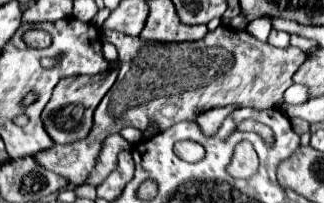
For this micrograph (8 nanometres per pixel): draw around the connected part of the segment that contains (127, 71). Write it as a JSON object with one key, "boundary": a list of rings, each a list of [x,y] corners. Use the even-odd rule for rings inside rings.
{"boundary":[[[219,26],[197,42],[163,44],[113,30],[103,30],[101,38],[117,46],[121,68],[115,86],[95,108],[91,132],[79,142],[53,146],[35,154],[35,160],[41,166],[65,176],[75,186],[83,184],[87,172],[93,170],[101,142],[107,136],[121,132],[125,126],[145,130],[155,122],[159,130],[165,130],[181,120],[193,120],[199,110],[205,112],[229,104],[251,106],[255,110],[279,108],[283,104],[283,92],[293,84],[293,74],[307,58],[299,48],[275,48],[259,42],[245,30],[229,26]]]}

